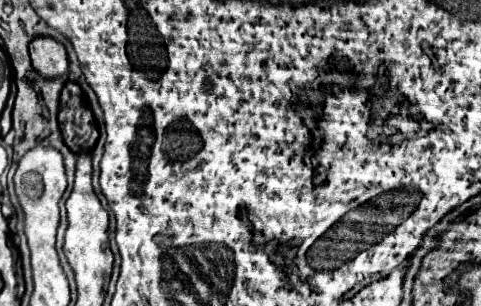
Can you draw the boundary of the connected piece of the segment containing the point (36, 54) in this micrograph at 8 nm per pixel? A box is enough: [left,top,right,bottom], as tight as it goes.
[30,36,68,78]

